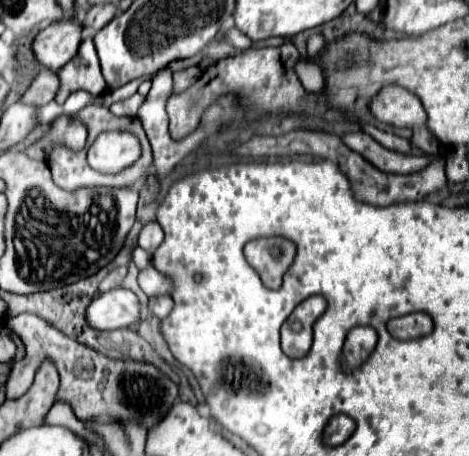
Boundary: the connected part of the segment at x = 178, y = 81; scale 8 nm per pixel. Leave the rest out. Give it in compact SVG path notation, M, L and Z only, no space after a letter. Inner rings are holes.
M189 67L189 69L177 71L175 73L175 79L173 79L173 93L187 91L199 79L199 73L201 73L199 67Z

